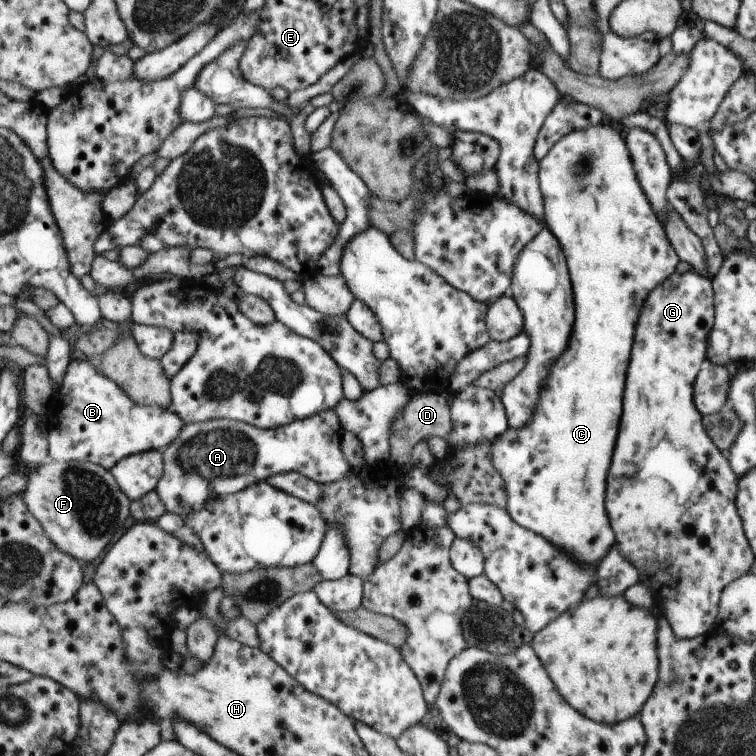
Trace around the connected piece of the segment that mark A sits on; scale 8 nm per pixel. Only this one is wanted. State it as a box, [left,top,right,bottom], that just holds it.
[157,409,355,518]

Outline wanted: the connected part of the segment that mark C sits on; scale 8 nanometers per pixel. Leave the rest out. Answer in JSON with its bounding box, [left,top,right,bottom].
[492,124,682,568]

